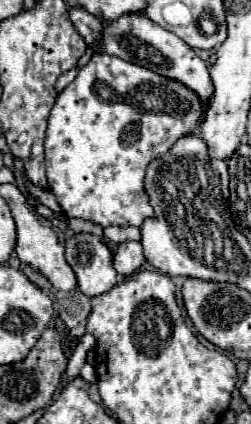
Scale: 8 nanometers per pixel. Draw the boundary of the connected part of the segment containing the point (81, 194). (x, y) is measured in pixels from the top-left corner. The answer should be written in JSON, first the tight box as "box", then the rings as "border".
{"box":[46,54,202,228],"border":[[[94,54],[90,58],[90,62],[86,66],[80,68],[78,76],[58,94],[56,102],[54,102],[54,108],[48,116],[48,140],[46,140],[46,174],[48,174],[48,186],[50,186],[50,192],[56,196],[58,204],[62,206],[64,214],[68,218],[82,218],[82,220],[90,220],[90,222],[96,222],[100,224],[102,228],[104,226],[112,226],[112,224],[118,224],[118,226],[140,226],[142,220],[146,216],[154,216],[154,210],[150,208],[148,200],[146,200],[146,194],[144,194],[144,172],[146,172],[146,166],[152,158],[158,158],[158,152],[166,152],[174,140],[186,136],[186,134],[192,134],[192,132],[198,132],[198,118],[200,118],[200,112],[202,112],[202,104],[198,100],[198,96],[194,96],[194,92],[190,92],[186,86],[174,82],[174,80],[166,80],[162,76],[158,76],[156,72],[150,72],[142,66],[136,66],[136,64],[130,64],[118,56],[110,56],[110,54]]]}

